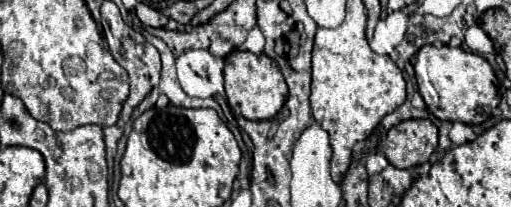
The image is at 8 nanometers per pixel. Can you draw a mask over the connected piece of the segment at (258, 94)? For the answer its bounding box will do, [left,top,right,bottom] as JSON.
[223,51,287,121]

